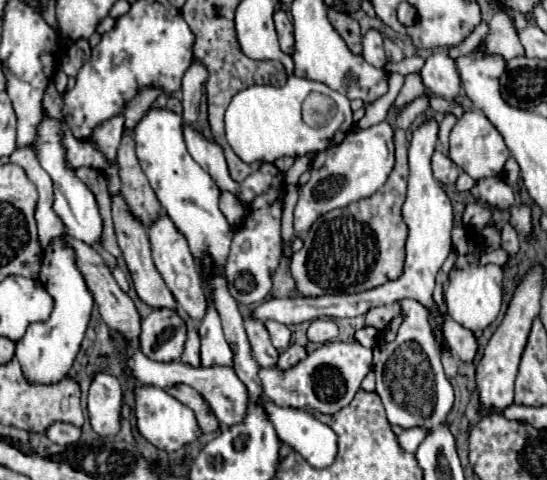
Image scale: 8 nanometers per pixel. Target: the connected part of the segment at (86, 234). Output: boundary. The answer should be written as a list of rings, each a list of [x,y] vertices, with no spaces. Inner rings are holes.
[[[44,111],[44,119],[40,121],[40,127],[36,127],[36,143],[30,145],[36,155],[38,161],[42,165],[42,169],[52,177],[54,183],[54,211],[60,217],[60,221],[66,227],[66,233],[72,235],[74,239],[80,239],[88,245],[96,245],[100,243],[100,235],[102,235],[102,219],[100,219],[100,211],[98,211],[98,203],[92,195],[92,191],[88,191],[88,185],[82,179],[76,179],[74,169],[68,167],[66,163],[66,147],[62,145],[62,125],[58,119],[52,119],[46,111]]]

